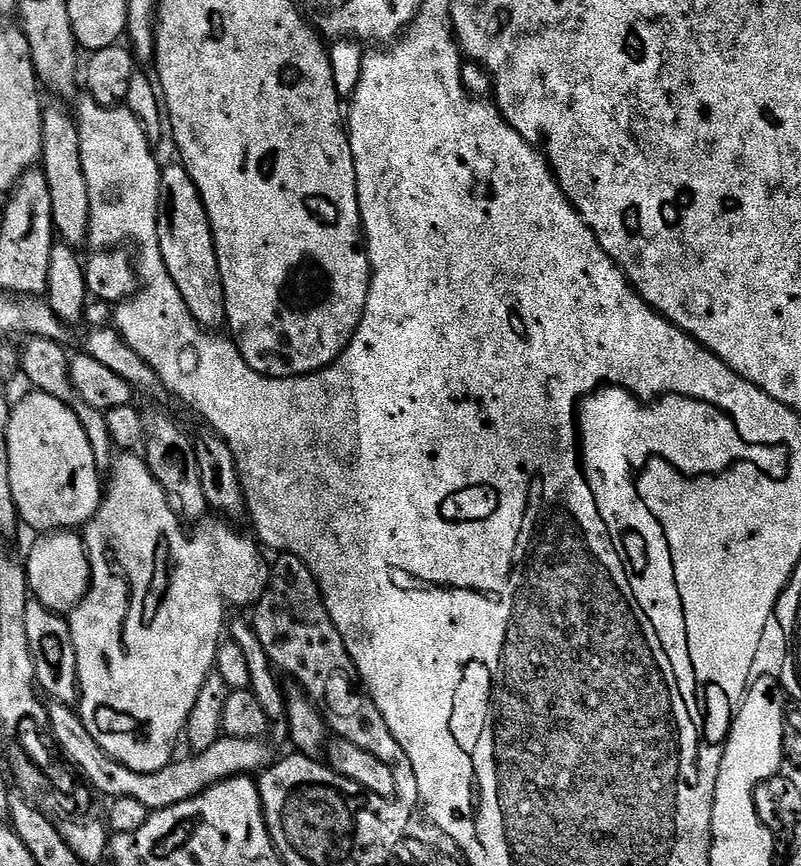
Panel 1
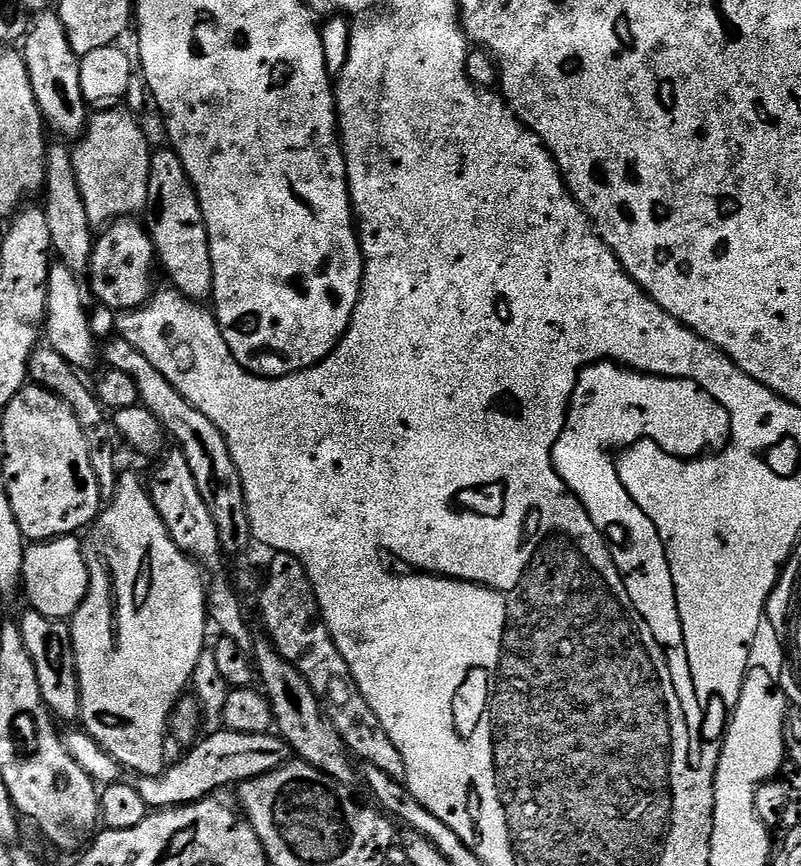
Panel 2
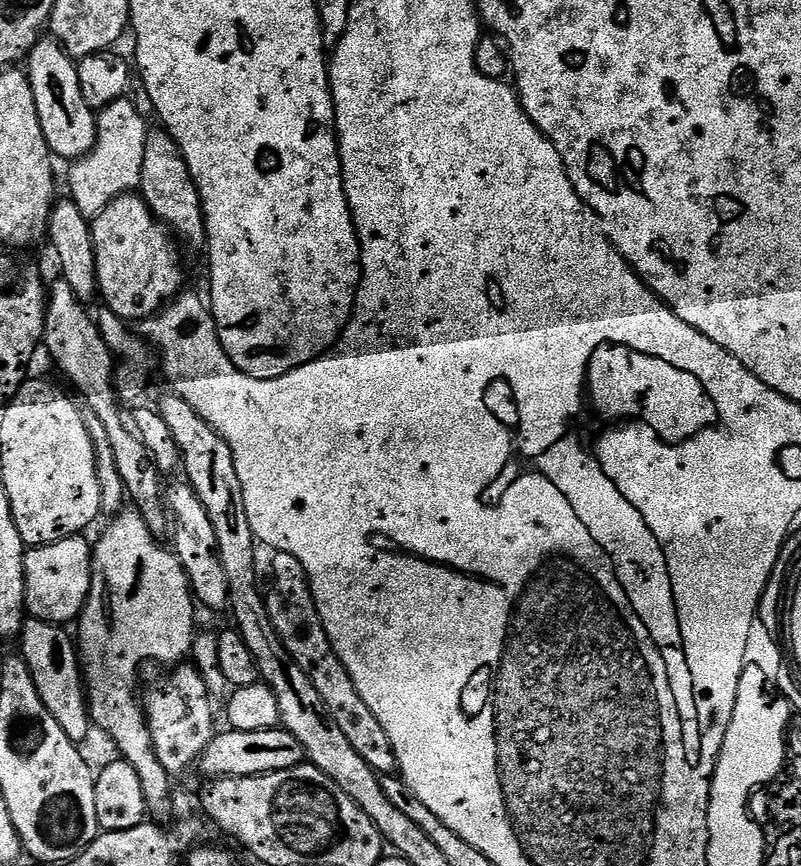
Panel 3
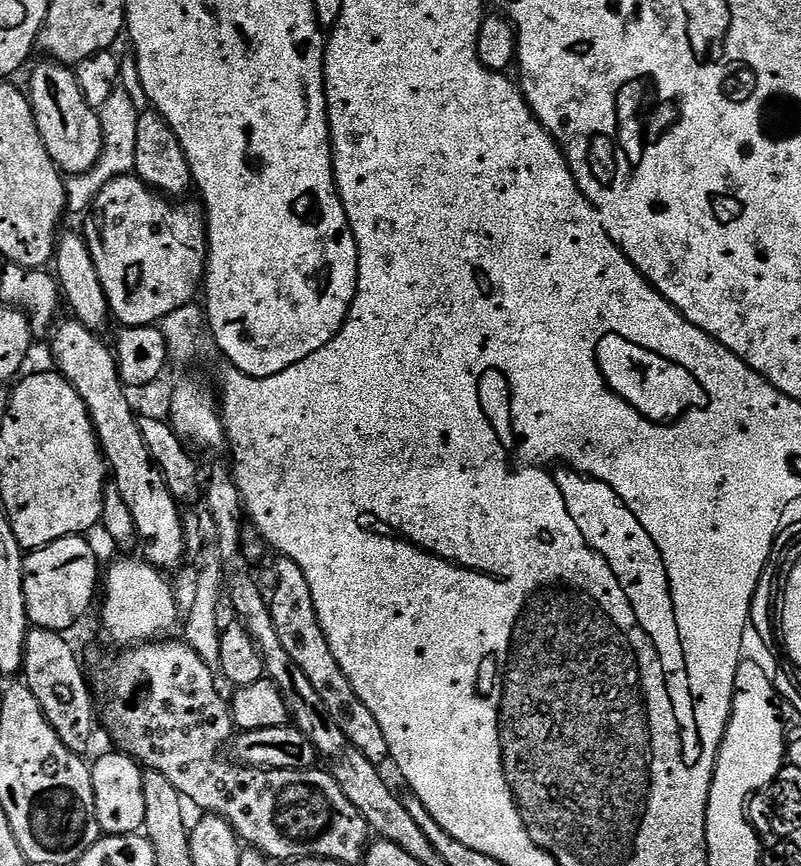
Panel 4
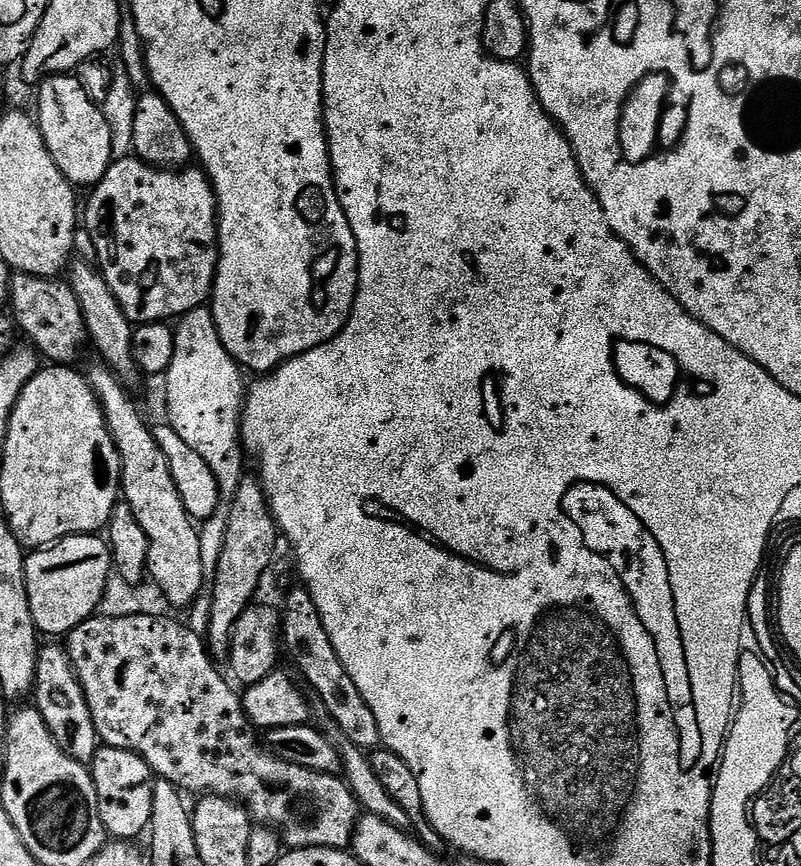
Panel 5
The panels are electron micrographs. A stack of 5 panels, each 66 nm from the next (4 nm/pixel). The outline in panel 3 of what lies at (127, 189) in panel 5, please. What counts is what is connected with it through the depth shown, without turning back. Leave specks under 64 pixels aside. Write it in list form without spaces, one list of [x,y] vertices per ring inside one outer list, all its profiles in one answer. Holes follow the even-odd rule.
[[[125,194],[114,198],[100,212],[95,213],[91,225],[98,292],[102,300],[104,296],[103,303],[107,308],[118,314],[121,320],[125,322],[147,320],[181,295],[180,287],[184,284],[184,264],[180,261],[181,245],[168,225],[161,223],[149,210],[143,195]]]

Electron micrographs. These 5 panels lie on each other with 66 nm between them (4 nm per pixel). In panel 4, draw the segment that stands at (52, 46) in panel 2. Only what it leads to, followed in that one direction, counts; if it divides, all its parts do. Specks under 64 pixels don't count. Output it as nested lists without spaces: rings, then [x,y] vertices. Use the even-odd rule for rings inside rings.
[[[47,63],[37,66],[30,87],[36,125],[50,158],[61,173],[78,176],[89,172],[98,162],[104,145],[104,131],[97,109],[88,104],[75,71],[67,64]]]

